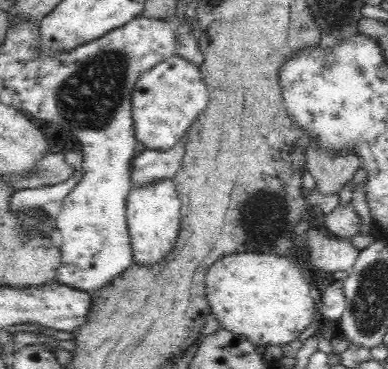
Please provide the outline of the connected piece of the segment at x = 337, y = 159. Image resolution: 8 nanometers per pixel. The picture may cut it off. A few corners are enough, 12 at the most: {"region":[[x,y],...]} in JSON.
{"region":[[307,146],[313,189],[338,195],[361,164],[355,154]]}

